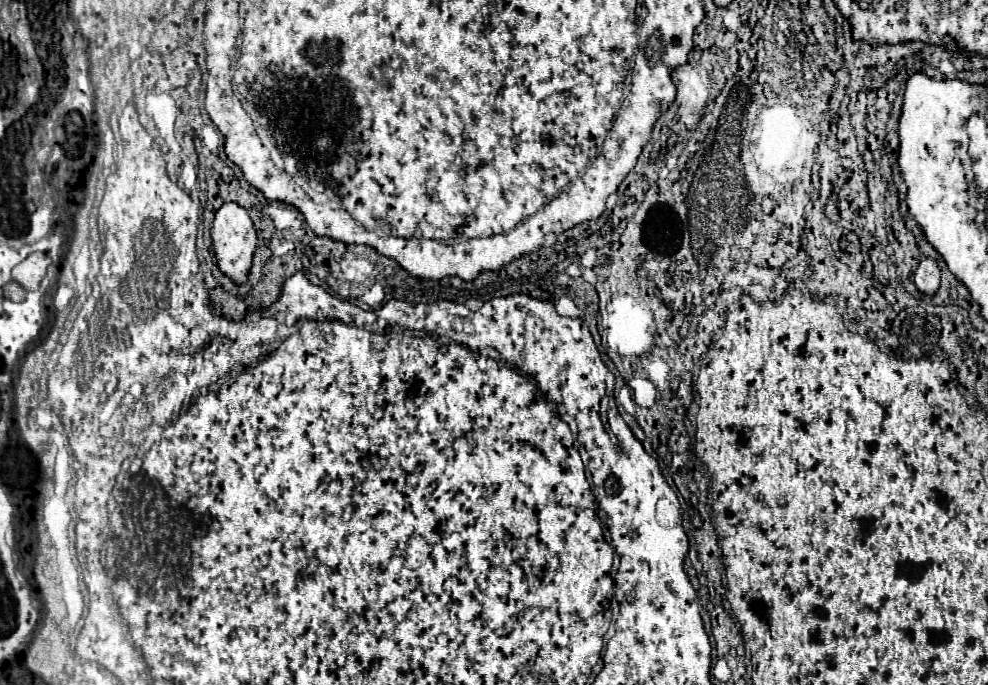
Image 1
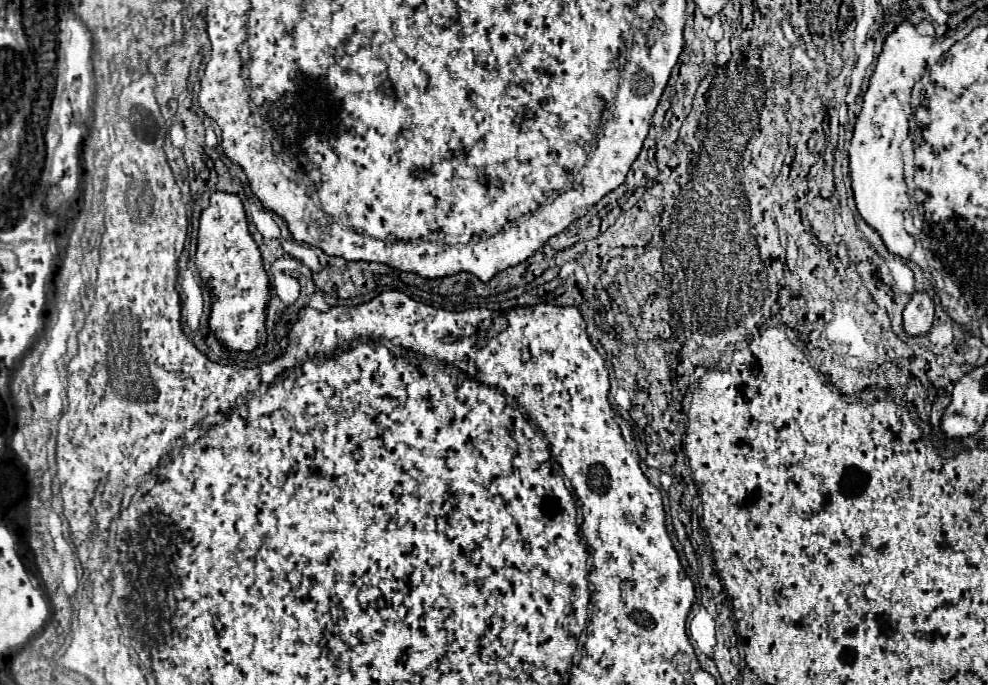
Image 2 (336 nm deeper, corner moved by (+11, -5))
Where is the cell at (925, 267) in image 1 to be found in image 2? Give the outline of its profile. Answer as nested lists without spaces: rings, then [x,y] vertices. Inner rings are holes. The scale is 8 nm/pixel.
[[[915,292],[903,310],[903,328],[907,336],[925,336],[933,326],[933,300],[925,292]]]

